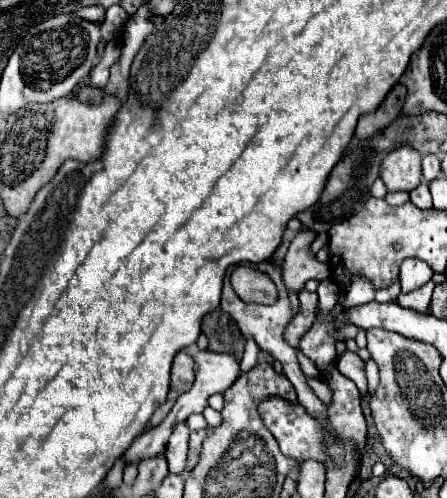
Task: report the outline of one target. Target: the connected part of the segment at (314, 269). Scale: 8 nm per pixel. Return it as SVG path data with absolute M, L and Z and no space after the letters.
M303 227L291 241L283 263L283 281L287 289L301 291L309 279L323 281L331 275L331 265L319 263L311 253L311 243L315 241L315 237L317 237L315 231Z

